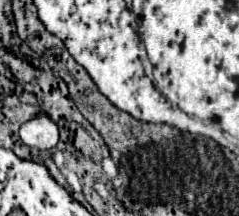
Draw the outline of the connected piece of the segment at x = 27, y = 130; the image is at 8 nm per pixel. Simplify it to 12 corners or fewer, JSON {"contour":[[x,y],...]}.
{"contour":[[46,115],[20,127],[28,147],[50,151],[58,143],[58,127]]}

